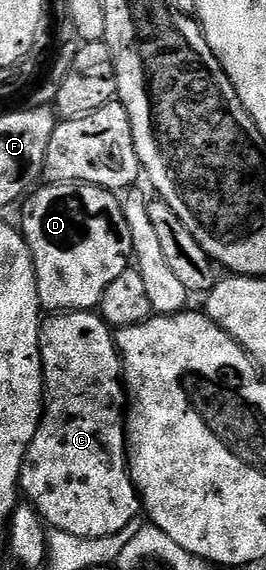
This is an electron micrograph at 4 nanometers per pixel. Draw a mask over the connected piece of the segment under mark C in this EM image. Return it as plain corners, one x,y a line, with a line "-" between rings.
93,310
58,312
50,315
41,326
41,369
45,375
43,411
39,426
35,430
35,436
31,438
29,448
25,452
25,461
21,467
20,491
23,493
24,499
25,496
29,499
26,501
50,529
67,530
67,534
75,534
75,538
91,538
92,540
102,540
108,536
119,534
134,523
132,520
137,515
139,517
142,515
143,509
141,497
137,495
137,487
134,486
133,479
129,477
127,467
127,416
123,411
127,404
127,392
123,387
123,365
121,353
117,351
114,329

